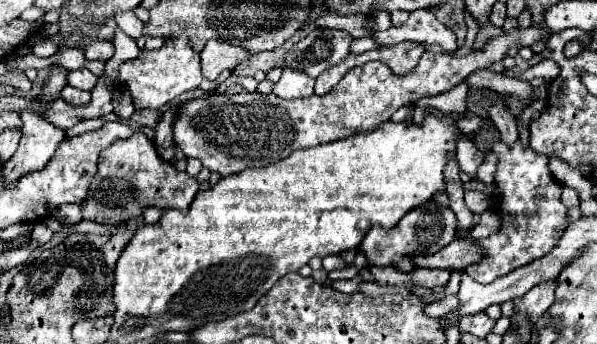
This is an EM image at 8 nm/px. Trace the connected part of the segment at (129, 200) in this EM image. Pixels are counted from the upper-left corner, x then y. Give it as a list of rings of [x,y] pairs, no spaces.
[[[134,132],[128,140],[114,142],[100,152],[98,172],[90,184],[88,198],[84,200],[82,218],[100,224],[118,224],[126,218],[136,218],[146,206],[176,208],[186,212],[194,200],[200,184],[186,171],[178,171],[171,162],[162,160],[152,140],[144,132]]]

